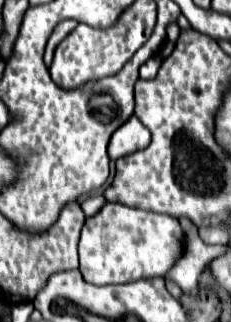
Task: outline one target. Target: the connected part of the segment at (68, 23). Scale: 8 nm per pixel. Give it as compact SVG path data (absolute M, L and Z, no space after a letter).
M65 20L60 22L53 30L53 34L49 36L49 42L47 42L47 48L45 48L45 64L49 66L51 64L51 58L53 58L53 52L57 48L57 44L72 32L78 25L75 20Z

